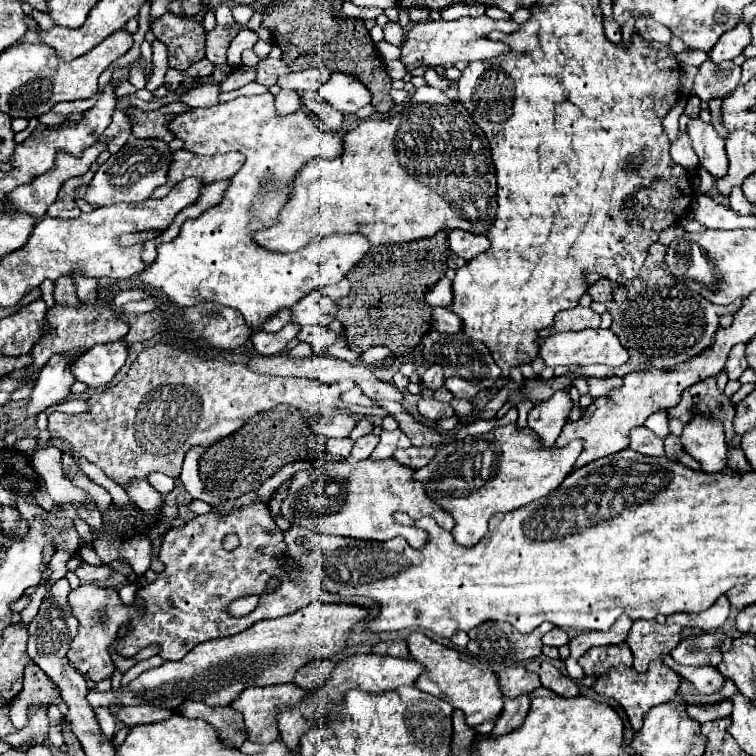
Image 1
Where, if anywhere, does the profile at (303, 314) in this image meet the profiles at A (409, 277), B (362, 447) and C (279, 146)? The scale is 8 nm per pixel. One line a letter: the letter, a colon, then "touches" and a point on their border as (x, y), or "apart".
A: touches (335, 309)
B: apart
C: touches (304, 296)

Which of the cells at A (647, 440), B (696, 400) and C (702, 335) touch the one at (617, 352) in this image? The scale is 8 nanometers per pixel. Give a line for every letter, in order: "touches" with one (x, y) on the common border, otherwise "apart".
A: apart
B: apart
C: touches (628, 353)

